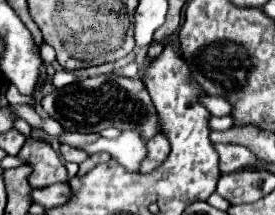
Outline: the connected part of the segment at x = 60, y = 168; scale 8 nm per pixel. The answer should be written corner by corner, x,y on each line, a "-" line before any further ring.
28,140
24,148
18,154
20,158
28,160
34,172
30,174
30,186
32,188
46,188
56,182
66,182
66,168
60,162
58,154
52,150
50,144
40,140

